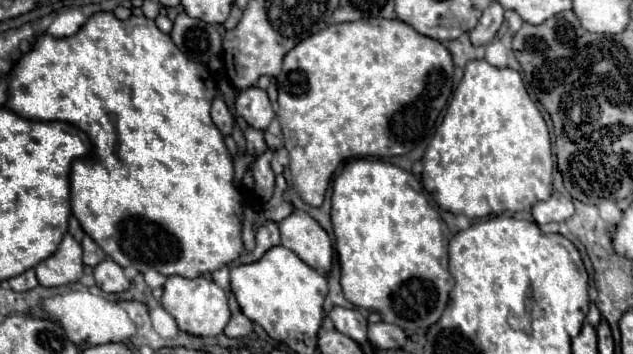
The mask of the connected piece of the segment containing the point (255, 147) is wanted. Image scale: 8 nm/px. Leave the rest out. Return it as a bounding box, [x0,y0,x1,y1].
[245,127,267,157]

